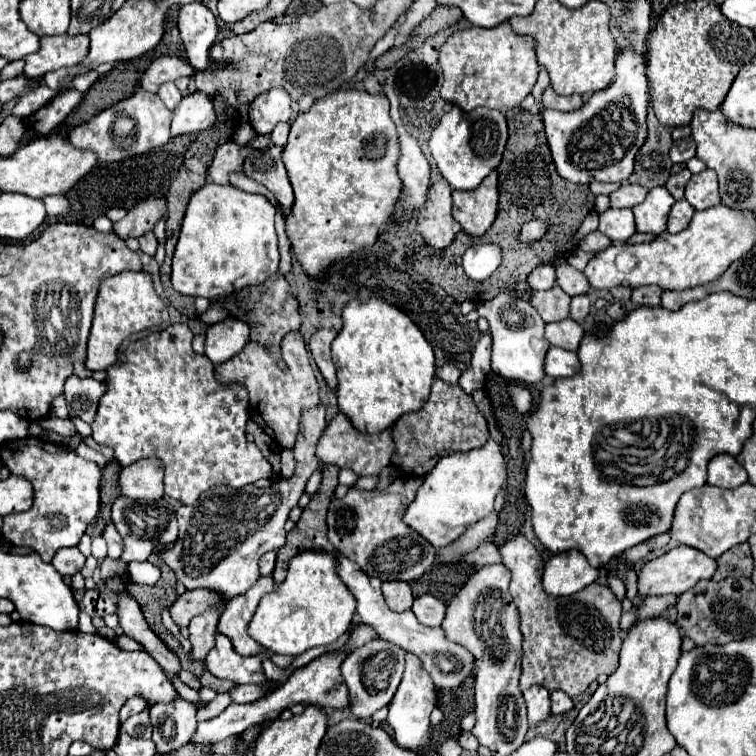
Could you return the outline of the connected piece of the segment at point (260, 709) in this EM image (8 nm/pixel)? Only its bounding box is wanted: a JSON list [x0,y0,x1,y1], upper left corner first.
[192,653,350,743]

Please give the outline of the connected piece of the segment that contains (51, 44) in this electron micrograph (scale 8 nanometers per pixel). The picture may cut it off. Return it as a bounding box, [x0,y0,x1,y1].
[24,33,90,79]

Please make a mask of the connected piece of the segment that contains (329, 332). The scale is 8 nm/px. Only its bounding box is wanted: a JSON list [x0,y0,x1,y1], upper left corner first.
[310,327,336,387]

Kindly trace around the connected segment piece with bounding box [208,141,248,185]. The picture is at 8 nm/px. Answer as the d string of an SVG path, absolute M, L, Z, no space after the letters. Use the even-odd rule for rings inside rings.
M228 141L224 145L220 145L216 149L216 155L212 159L212 165L208 169L208 177L214 181L214 183L222 183L222 185L228 185L228 173L230 171L238 171L242 169L242 163L246 159L248 151L242 149L240 145L236 145L234 141Z

